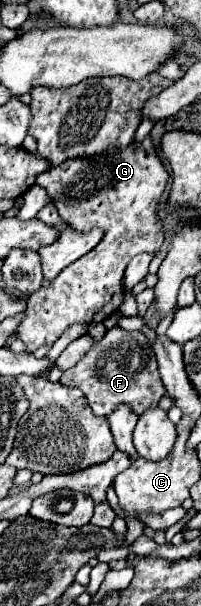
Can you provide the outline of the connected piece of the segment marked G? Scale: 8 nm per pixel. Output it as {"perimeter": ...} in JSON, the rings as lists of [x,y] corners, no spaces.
{"perimeter":[[[145,136],[143,142],[131,142],[125,148],[109,148],[103,154],[95,156],[83,156],[83,158],[71,158],[69,162],[63,162],[45,174],[39,174],[35,184],[45,188],[47,194],[53,198],[59,216],[75,230],[91,230],[91,228],[101,228],[105,232],[103,240],[85,256],[81,256],[77,262],[69,264],[53,282],[49,288],[41,288],[35,294],[29,296],[27,300],[27,310],[21,326],[17,328],[17,338],[25,342],[29,352],[35,352],[43,344],[53,344],[63,330],[69,324],[75,322],[103,322],[119,308],[121,296],[123,296],[123,272],[129,260],[139,254],[139,252],[149,252],[155,254],[159,246],[163,244],[163,220],[159,218],[159,200],[167,184],[167,170],[161,164],[157,150],[151,142],[151,136]]]}

